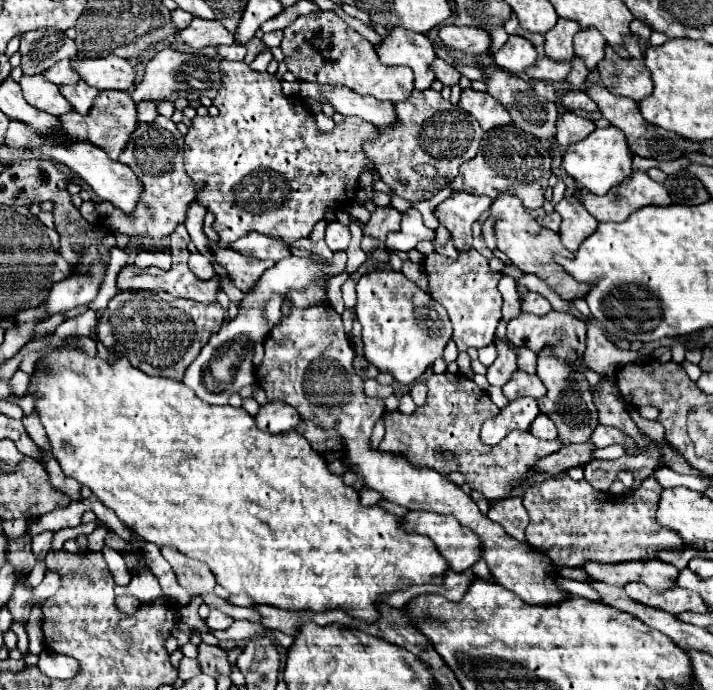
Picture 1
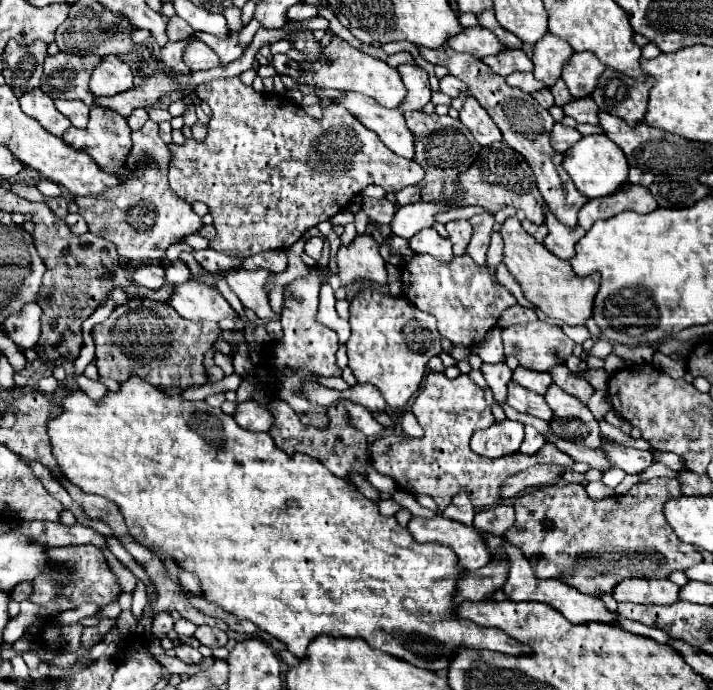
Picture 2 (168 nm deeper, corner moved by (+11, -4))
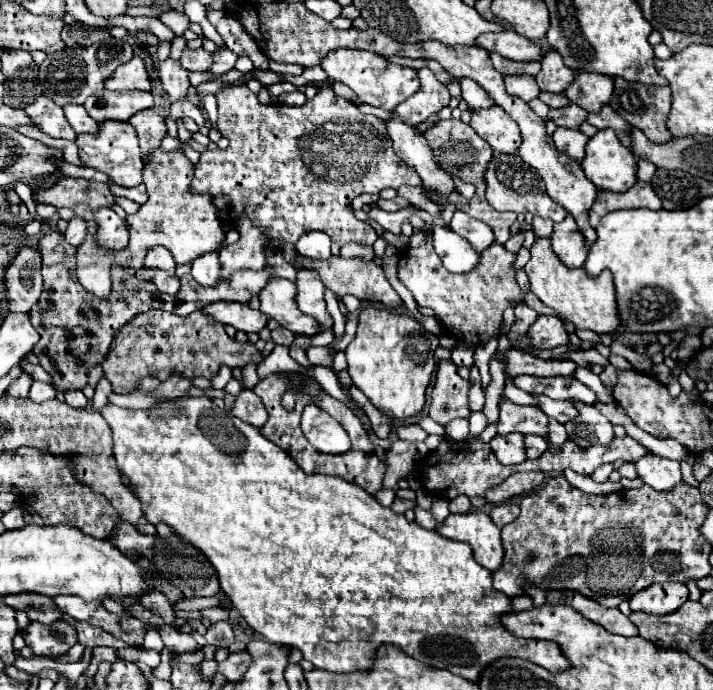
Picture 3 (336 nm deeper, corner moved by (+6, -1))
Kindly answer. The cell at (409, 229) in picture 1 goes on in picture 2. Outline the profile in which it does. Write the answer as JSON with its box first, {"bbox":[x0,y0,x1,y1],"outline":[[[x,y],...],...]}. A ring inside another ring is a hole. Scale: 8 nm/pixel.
{"bbox":[409,229,453,261],"outline":[[[425,229],[425,231],[419,231],[417,235],[413,235],[409,239],[409,247],[415,253],[429,253],[429,255],[437,257],[439,261],[451,261],[451,257],[453,257],[451,241],[439,237],[439,233],[435,229]]]}

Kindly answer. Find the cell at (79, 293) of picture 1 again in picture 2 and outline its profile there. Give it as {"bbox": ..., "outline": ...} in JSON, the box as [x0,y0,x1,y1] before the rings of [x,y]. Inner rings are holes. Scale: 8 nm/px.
{"bbox":[1,301,41,349],"outline":[[[33,301],[25,305],[17,315],[5,319],[1,327],[17,343],[19,349],[29,349],[41,335],[41,307]]]}

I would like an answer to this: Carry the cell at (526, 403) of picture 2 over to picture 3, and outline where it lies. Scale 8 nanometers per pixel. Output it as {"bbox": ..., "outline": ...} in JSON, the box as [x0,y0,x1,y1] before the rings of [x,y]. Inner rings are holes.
{"bbox":[536,396,578,424],"outline":[[[536,396],[540,410],[552,418],[556,418],[560,424],[566,424],[570,420],[574,420],[574,416],[578,414],[578,410],[574,408],[574,402],[568,400],[552,400],[548,396]]]}

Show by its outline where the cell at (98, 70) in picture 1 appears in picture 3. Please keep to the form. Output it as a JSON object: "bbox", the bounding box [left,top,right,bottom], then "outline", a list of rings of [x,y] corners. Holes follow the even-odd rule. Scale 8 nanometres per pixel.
{"bbox":[106,56,152,90],"outline":[[[134,56],[128,64],[122,64],[114,70],[114,74],[106,80],[108,90],[152,90],[150,76],[144,68],[144,62],[140,56]]]}

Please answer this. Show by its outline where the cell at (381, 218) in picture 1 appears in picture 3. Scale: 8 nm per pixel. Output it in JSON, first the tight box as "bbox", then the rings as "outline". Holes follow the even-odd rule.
{"bbox":[296,256,404,310],"outline":[[[332,256],[328,260],[310,260],[310,258],[304,258],[300,262],[300,266],[296,266],[296,268],[298,270],[314,270],[314,272],[318,272],[320,280],[324,282],[324,286],[328,290],[332,290],[336,296],[352,294],[352,296],[356,296],[360,300],[366,300],[366,302],[380,302],[388,310],[396,310],[396,308],[400,308],[404,304],[402,298],[394,292],[394,288],[386,280],[382,266],[378,266],[374,262],[364,262],[360,258],[346,260],[346,258],[340,258],[340,256]]]}

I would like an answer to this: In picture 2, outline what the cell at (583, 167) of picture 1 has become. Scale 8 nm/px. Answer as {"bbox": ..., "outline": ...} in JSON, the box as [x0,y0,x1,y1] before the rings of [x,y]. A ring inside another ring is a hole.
{"bbox":[563,133,629,199],"outline":[[[601,133],[601,135],[583,137],[577,145],[573,145],[563,155],[563,169],[569,173],[577,191],[581,191],[581,195],[585,195],[587,199],[595,199],[595,197],[611,195],[623,183],[627,183],[629,165],[627,165],[627,159],[621,151],[621,147],[617,147],[613,141],[607,139],[605,133]]]}

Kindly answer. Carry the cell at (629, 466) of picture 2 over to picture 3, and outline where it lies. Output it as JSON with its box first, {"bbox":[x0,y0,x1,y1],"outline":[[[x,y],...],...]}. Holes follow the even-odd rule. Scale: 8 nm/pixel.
{"bbox":[636,454,682,492],"outline":[[[656,454],[644,456],[636,462],[638,476],[658,492],[672,492],[678,484],[682,484],[680,462],[666,460]]]}

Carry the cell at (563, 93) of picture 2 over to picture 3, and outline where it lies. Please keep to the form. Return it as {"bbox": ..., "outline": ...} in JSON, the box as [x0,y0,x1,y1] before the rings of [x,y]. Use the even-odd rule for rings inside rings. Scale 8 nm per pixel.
{"bbox":[548,104,588,128],"outline":[[[570,104],[566,108],[560,108],[560,110],[550,110],[548,118],[550,122],[554,122],[556,126],[566,126],[566,128],[578,128],[584,120],[586,120],[588,112],[578,108],[576,104]]]}

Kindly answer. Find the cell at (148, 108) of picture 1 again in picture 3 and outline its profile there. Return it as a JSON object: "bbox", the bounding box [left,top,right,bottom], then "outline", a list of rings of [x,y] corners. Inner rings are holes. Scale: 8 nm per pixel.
{"bbox":[130,108,168,162],"outline":[[[148,108],[148,110],[134,114],[130,124],[136,128],[136,134],[138,134],[138,140],[140,140],[142,162],[148,162],[148,158],[152,156],[152,152],[156,148],[160,148],[160,142],[168,132],[166,120],[160,114],[156,114],[152,108]]]}

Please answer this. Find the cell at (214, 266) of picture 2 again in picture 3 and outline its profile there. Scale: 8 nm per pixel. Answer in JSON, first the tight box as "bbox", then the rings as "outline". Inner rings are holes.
{"bbox":[190,252,220,286],"outline":[[[210,252],[210,254],[204,254],[200,256],[198,260],[192,262],[192,270],[190,270],[190,276],[200,282],[202,286],[214,286],[218,284],[220,280],[220,264],[218,264],[218,254],[216,252]]]}

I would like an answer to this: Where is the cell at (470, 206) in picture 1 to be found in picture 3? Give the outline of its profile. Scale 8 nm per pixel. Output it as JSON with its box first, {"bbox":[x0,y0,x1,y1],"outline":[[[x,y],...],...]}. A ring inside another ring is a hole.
{"bbox":[450,212,494,252],"outline":[[[454,212],[454,218],[450,222],[450,230],[458,236],[466,238],[478,252],[484,252],[488,246],[494,244],[494,232],[484,222],[474,220],[472,216],[466,216],[464,212]]]}

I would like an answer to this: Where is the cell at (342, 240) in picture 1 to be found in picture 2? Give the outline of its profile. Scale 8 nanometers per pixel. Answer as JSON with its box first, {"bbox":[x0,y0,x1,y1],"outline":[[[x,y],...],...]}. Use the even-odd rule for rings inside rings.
{"bbox":[305,237,323,259],"outline":[[[311,237],[307,243],[305,243],[305,253],[313,259],[319,259],[321,253],[323,253],[323,239],[321,237]]]}

